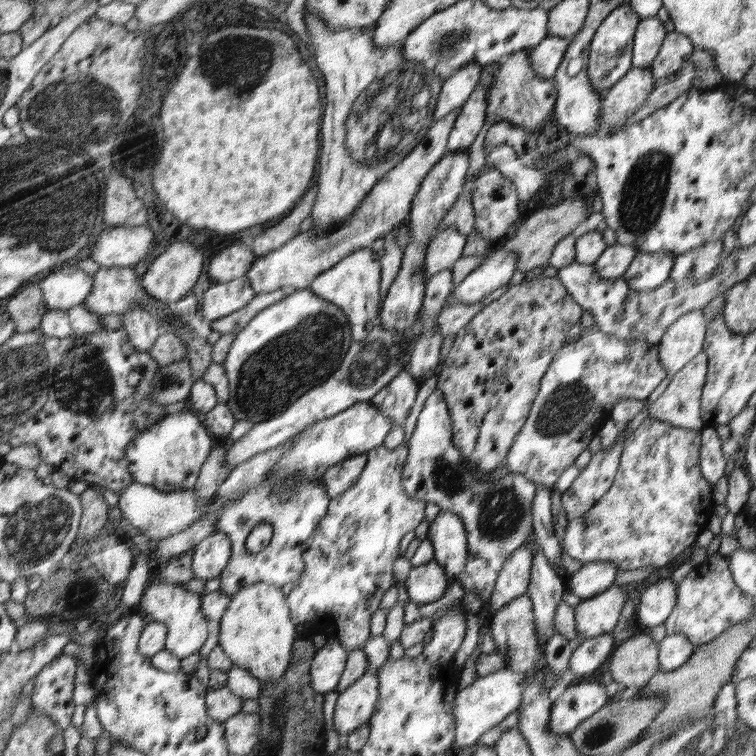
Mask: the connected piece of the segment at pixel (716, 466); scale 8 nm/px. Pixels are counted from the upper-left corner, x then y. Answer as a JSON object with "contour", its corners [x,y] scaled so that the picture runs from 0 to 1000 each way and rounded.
{"contour":[[[946,567],[927,570],[926,623],[929,631],[939,640],[947,640],[958,630],[962,610],[955,598],[955,583]]]}

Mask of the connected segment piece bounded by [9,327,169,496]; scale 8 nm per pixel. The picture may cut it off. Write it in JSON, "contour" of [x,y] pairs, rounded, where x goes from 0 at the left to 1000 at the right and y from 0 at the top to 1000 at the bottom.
{"contour":[[[142,433],[114,444],[90,447],[57,443],[52,451],[63,464],[63,497],[60,501],[67,528],[62,538],[34,561],[21,563],[13,571],[13,585],[25,591],[44,587],[53,591],[57,610],[74,615],[95,636],[114,635],[119,642],[132,642],[164,655],[164,649],[177,640],[172,624],[168,595],[184,574],[197,570],[214,558],[222,548],[222,537],[185,536],[189,521],[205,513],[205,500],[210,495],[210,479],[197,464],[184,463],[173,451],[167,434],[146,437]]]}

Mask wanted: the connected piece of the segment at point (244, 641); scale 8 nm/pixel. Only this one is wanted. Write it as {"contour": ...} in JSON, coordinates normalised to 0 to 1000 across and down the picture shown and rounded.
{"contour":[[[356,769],[333,771],[304,791],[296,813],[288,821],[291,840],[288,853],[311,881],[331,888],[345,902],[368,899],[386,877],[389,821],[384,823],[385,807],[370,776]]]}

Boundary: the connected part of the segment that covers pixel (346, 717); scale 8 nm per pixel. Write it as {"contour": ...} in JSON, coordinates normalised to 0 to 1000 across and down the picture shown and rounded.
{"contour":[[[481,890],[468,905],[448,917],[440,946],[442,966],[452,975],[488,956],[501,919],[496,890]]]}

